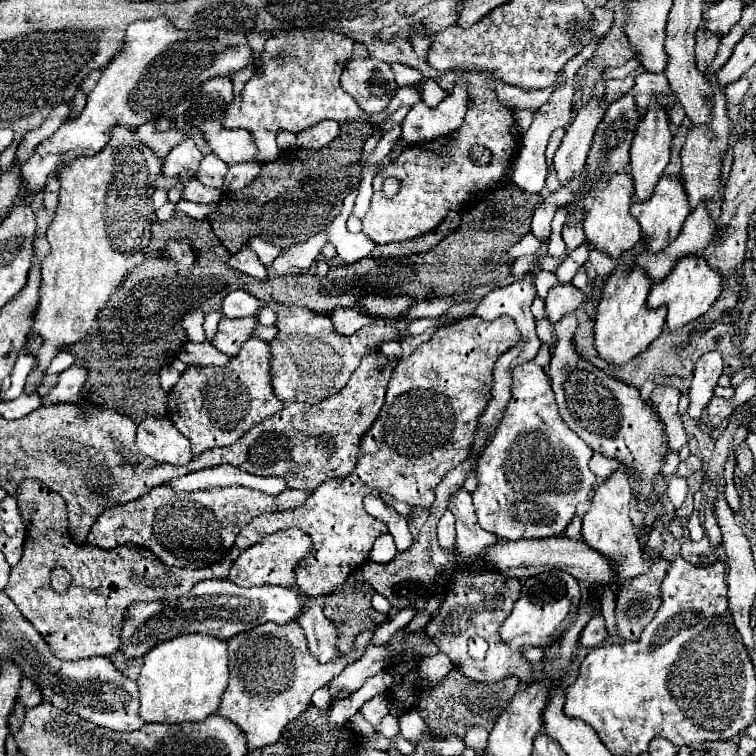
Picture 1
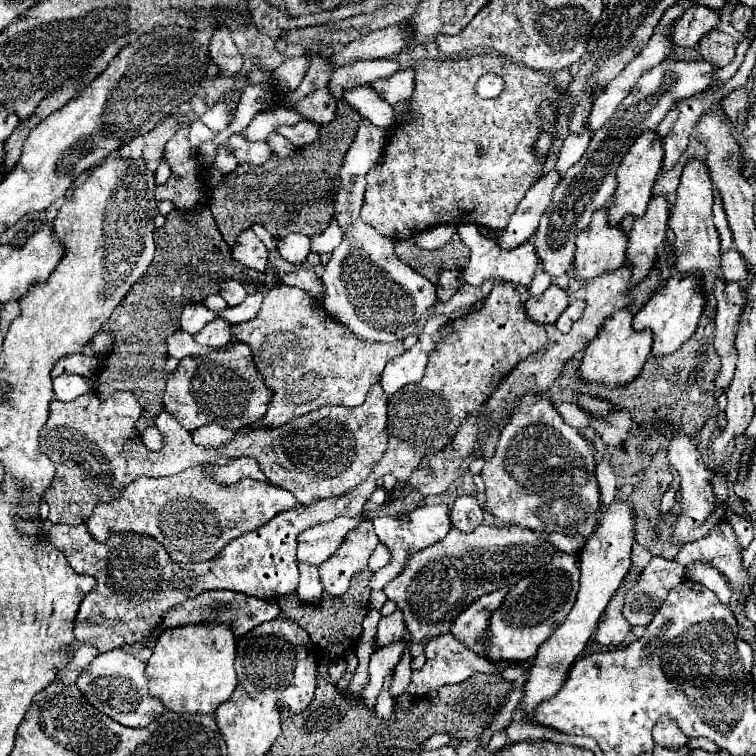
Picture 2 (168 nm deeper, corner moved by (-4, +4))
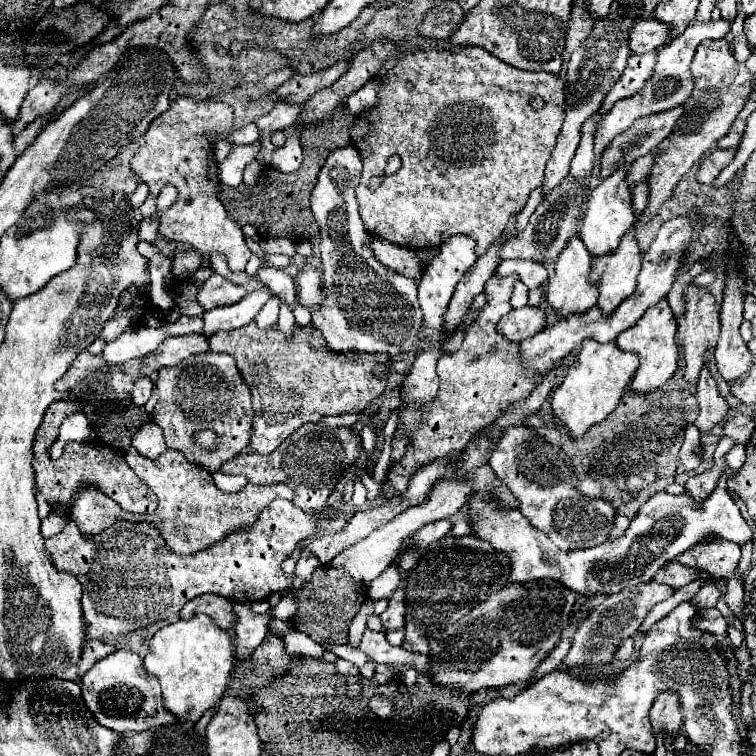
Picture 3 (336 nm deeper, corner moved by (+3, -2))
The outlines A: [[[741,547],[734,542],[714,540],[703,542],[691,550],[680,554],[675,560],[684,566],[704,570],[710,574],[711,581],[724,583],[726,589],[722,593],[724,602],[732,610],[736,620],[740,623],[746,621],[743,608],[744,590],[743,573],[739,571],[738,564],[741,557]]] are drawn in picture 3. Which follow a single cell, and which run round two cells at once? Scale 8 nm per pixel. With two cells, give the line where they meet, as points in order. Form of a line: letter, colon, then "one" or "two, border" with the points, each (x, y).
A: one

